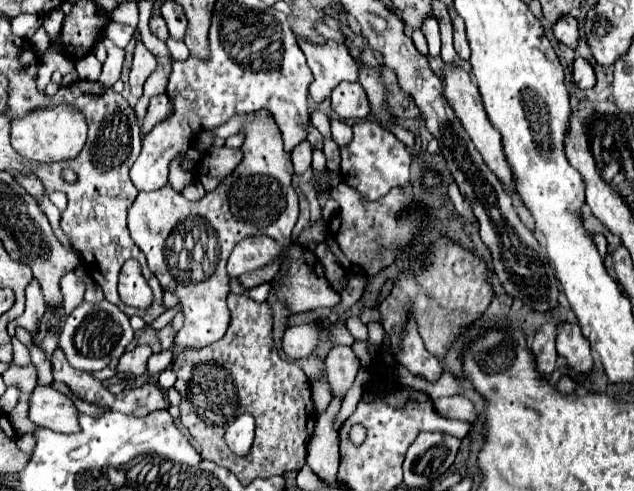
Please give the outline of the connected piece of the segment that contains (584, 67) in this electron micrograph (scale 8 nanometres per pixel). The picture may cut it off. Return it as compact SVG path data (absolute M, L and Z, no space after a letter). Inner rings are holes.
M576 59L574 61L574 83L578 89L586 91L586 89L592 89L594 83L596 83L596 77L594 77L594 69L592 65L586 61L586 59Z

